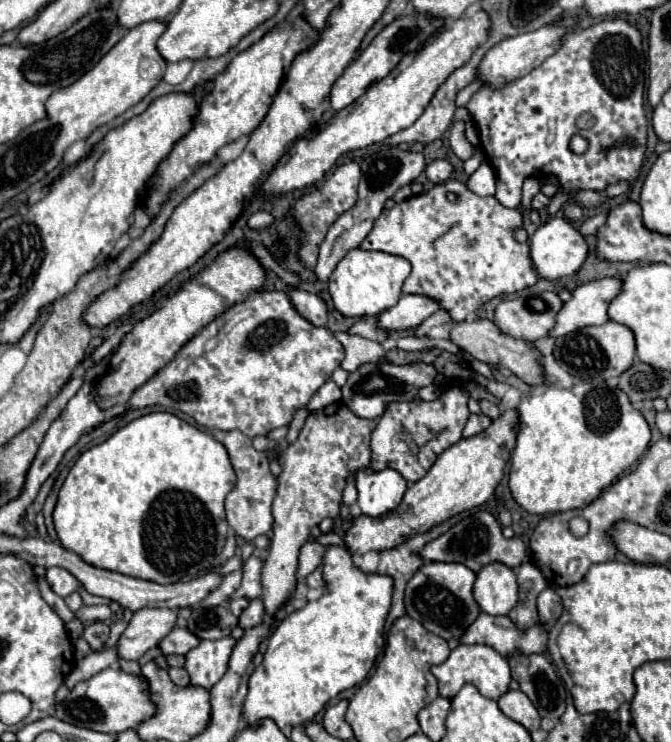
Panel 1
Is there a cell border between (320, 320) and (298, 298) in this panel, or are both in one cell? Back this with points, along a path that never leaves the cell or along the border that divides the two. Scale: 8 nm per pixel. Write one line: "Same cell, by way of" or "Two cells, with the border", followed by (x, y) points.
Same cell, by way of (308, 315)

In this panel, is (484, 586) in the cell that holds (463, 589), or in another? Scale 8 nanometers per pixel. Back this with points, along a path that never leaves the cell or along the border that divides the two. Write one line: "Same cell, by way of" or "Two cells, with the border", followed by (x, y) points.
Two cells, with the border (477, 572), (477, 580), (475, 581), (473, 587), (473, 595), (475, 596), (476, 602), (479, 604), (480, 610), (482, 612)

